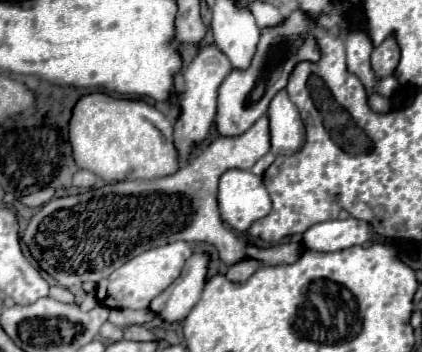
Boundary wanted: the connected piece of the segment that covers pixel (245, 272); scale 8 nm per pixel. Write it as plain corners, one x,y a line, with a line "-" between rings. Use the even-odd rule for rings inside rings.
245,259
245,261
239,261
235,265
229,267
229,271
225,273
227,279
231,279
233,283
245,283
257,269
259,269
259,261
255,259

